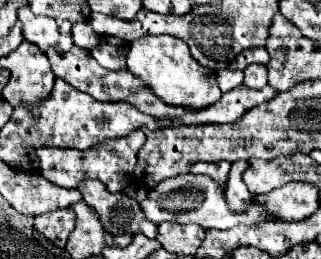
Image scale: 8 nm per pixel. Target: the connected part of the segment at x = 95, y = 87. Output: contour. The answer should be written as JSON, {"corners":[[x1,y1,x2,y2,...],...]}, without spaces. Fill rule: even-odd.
{"corners":[[73,47,67,53,59,53,55,49,49,49,47,57,51,61,51,69,53,69,55,77,61,77,71,87,75,87,83,93,89,93,93,99,127,101,135,109,139,109,147,115,153,115,153,117,179,117,179,115,183,115,183,107,167,107,167,103,159,103,159,99,155,99,155,95,151,95,151,89,143,87,143,83,139,83,139,79,135,79,135,75,131,75,131,71,127,71,127,69,107,71,105,67,99,67,99,63,95,63,95,59,91,59,91,55,87,55,85,49]]}

